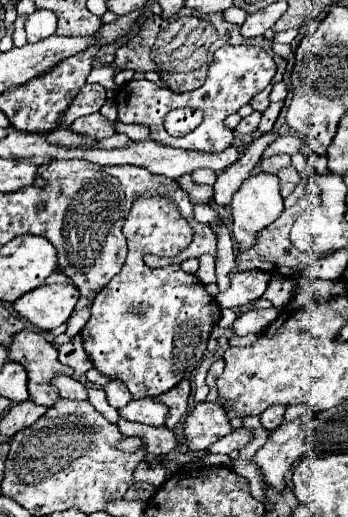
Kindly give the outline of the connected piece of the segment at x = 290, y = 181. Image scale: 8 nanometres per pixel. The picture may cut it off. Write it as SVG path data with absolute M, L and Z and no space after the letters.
M293 165L281 169L281 171L277 173L277 177L281 179L281 195L283 195L283 197L287 197L287 195L295 189L295 185L299 183L299 173L297 173L297 169L295 169Z

